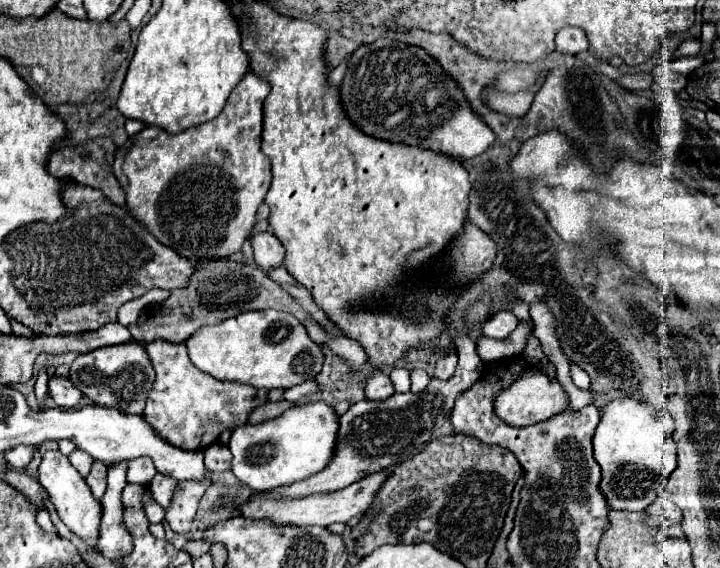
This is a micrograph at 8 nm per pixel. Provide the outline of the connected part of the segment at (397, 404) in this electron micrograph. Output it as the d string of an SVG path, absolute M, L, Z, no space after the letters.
M464 335L456 337L456 343L458 343L458 367L456 367L456 373L452 379L448 381L440 381L440 379L432 379L428 389L424 393L394 393L390 399L386 401L358 401L354 403L340 419L340 429L338 429L338 437L336 437L336 447L334 447L334 455L332 459L328 461L328 465L320 471L320 473L314 473L312 477L308 479L302 479L302 481L296 481L296 483L290 483L290 485L282 485L278 489L270 489L266 491L266 495L272 495L274 499L300 499L300 497L308 497L308 495L314 495L314 493L330 493L330 491L340 491L360 479L364 479L366 475L370 473L378 473L382 469L388 469L392 465L398 465L400 461L404 461L406 457L414 455L416 449L422 449L434 435L436 431L442 427L442 423L446 421L446 413L454 407L454 399L464 393L468 387L472 387L480 375L482 375L482 369L484 369L484 363L482 359L478 357L476 353L476 345L472 341L468 341Z

